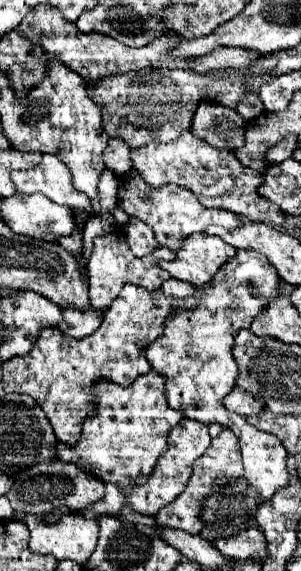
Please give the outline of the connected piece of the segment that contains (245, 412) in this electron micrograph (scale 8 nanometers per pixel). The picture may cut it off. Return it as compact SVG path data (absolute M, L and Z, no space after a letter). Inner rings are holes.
M234 386L232 392L224 398L224 406L230 412L236 412L240 416L250 416L250 414L260 414L264 410L264 402L254 398L250 392L242 390L240 386Z

